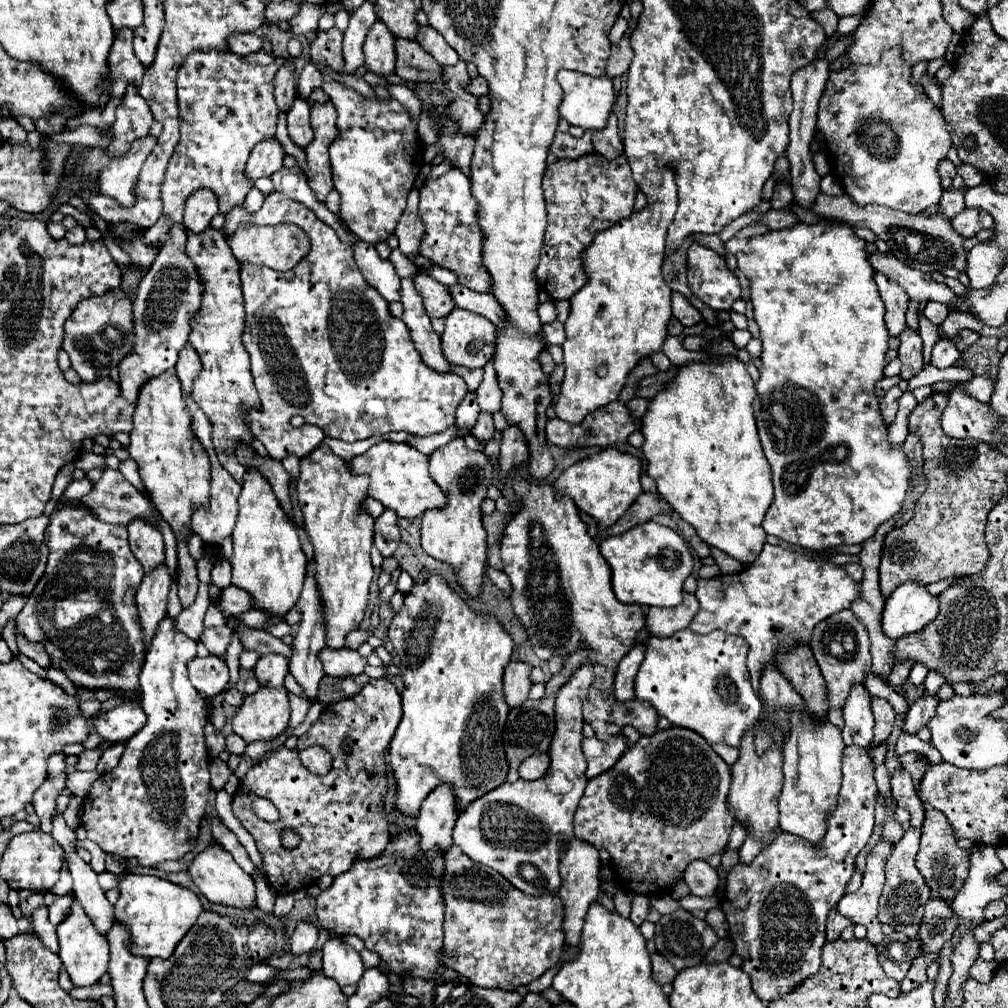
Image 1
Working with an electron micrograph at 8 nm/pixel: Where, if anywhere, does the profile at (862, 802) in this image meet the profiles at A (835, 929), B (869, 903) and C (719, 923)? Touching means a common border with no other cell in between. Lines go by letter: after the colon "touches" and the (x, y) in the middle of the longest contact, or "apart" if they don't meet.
A: touches (825, 923)
B: touches (840, 899)
C: touches (724, 917)

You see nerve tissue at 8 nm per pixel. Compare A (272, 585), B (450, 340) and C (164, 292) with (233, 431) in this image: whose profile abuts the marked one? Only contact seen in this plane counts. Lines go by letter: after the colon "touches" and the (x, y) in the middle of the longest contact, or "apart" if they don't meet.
A: touches (243, 475)
B: apart
C: touches (198, 281)

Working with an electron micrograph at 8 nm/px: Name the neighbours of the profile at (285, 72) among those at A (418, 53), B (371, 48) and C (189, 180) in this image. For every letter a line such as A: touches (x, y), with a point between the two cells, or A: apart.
A: apart
B: apart
C: touches (274, 90)

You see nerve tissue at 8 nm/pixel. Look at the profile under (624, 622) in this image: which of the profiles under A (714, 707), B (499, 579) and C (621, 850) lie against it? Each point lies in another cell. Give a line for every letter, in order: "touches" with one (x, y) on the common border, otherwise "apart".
A: touches (648, 703)
B: touches (510, 581)
C: touches (649, 734)

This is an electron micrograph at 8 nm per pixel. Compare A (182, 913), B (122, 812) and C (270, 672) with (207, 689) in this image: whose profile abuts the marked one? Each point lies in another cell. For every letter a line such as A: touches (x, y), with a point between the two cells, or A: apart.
A: apart
B: touches (192, 683)
C: apart

